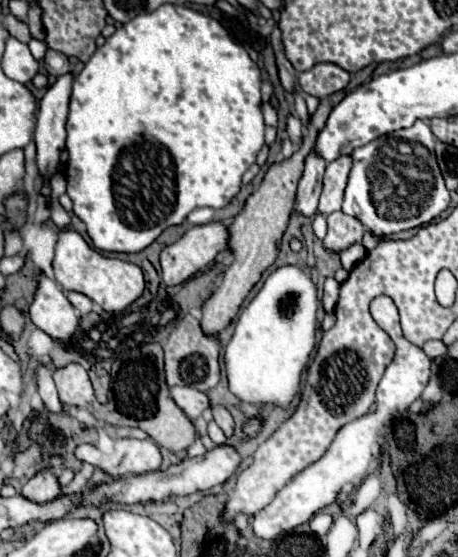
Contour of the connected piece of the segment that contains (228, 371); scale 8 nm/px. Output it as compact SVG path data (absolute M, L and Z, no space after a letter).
M285 264L273 270L263 288L257 292L257 296L245 306L245 310L239 314L239 320L235 324L235 332L225 346L225 376L229 382L229 390L247 404L253 406L279 406L287 410L293 402L293 398L299 394L303 372L307 370L307 364L311 360L311 354L315 352L317 338L317 310L319 310L319 294L317 284L313 282L311 272L305 266L299 264Z

